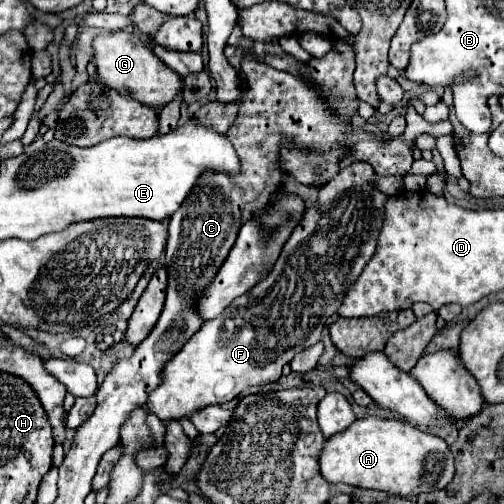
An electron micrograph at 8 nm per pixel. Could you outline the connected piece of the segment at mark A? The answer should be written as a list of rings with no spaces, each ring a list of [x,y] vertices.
[[[356,419],[346,431],[324,441],[318,463],[320,473],[328,483],[346,483],[404,497],[442,489],[454,477],[454,457],[446,441],[432,433],[424,433],[402,419]]]

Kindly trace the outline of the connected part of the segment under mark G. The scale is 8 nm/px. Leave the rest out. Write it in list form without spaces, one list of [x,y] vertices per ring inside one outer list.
[[[108,33],[108,35],[98,35],[92,41],[94,49],[94,65],[98,71],[100,81],[118,91],[122,97],[130,97],[138,103],[150,105],[150,107],[164,107],[174,99],[174,95],[180,91],[180,77],[172,73],[142,39],[138,39],[134,33]]]

